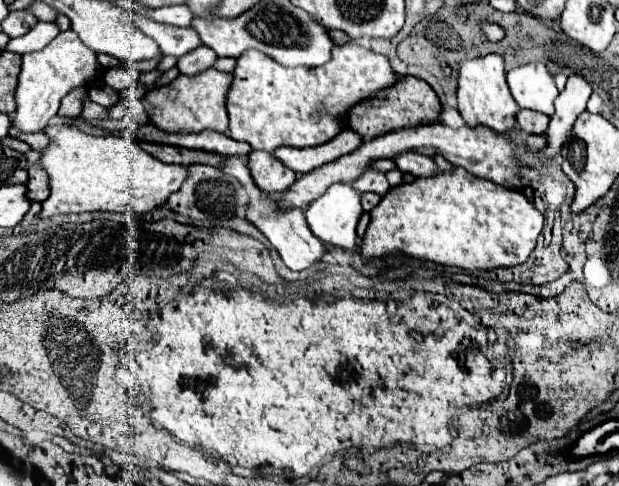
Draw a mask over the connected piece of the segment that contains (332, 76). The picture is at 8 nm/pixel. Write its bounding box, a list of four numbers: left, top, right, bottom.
[226,42,396,152]

